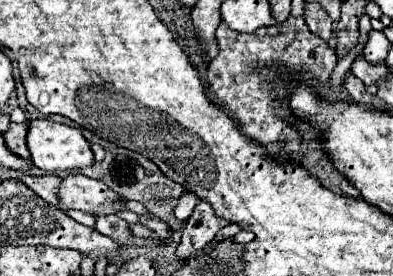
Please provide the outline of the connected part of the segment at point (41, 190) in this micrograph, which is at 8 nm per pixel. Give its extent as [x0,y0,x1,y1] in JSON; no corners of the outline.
[18,174,62,204]

